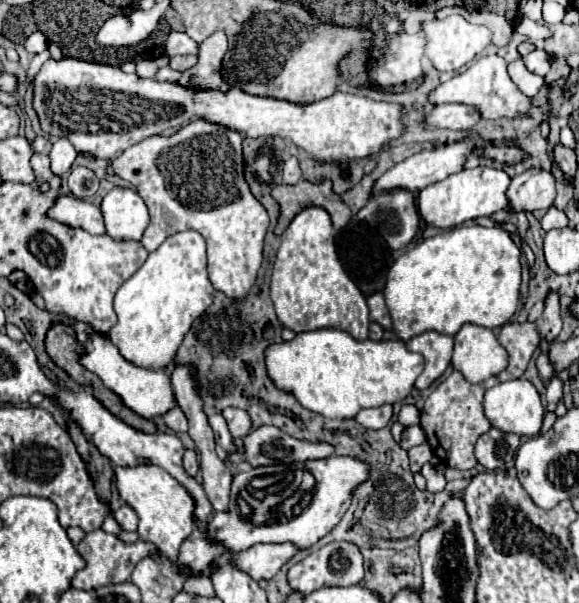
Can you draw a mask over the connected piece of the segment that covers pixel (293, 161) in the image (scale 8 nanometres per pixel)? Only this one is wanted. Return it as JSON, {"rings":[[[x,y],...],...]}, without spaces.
{"rings":[[[290,158],[288,162],[284,162],[284,184],[296,184],[300,182],[302,172],[300,172],[300,164],[298,158]]]}

